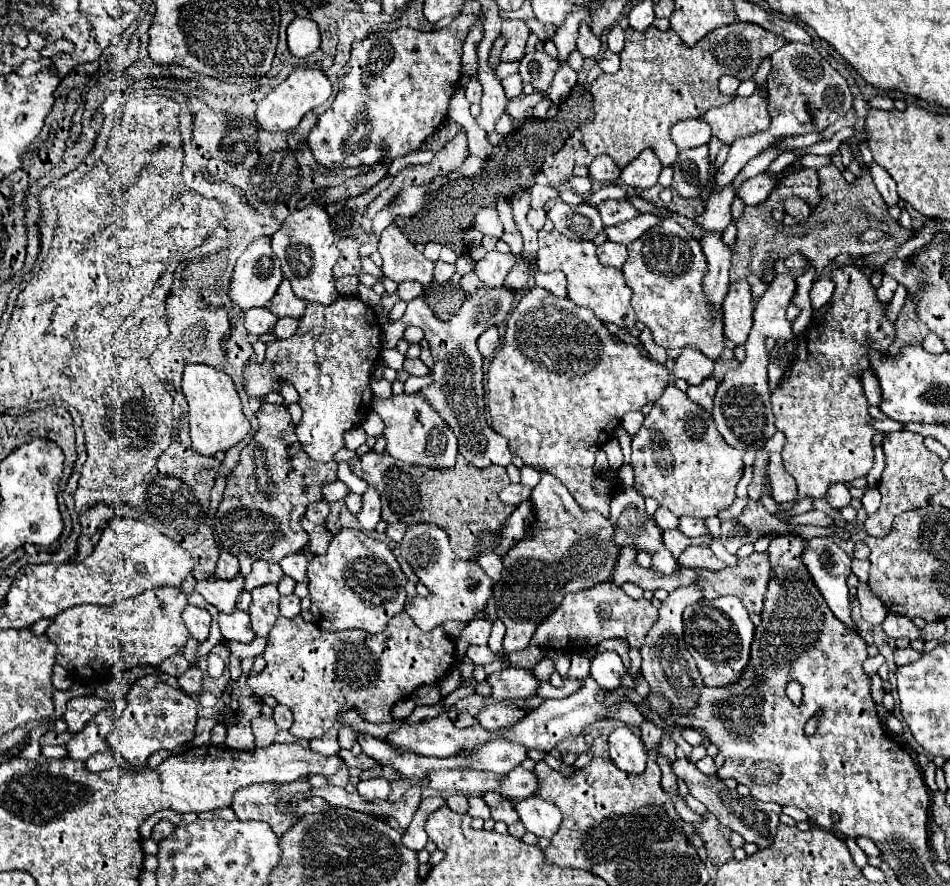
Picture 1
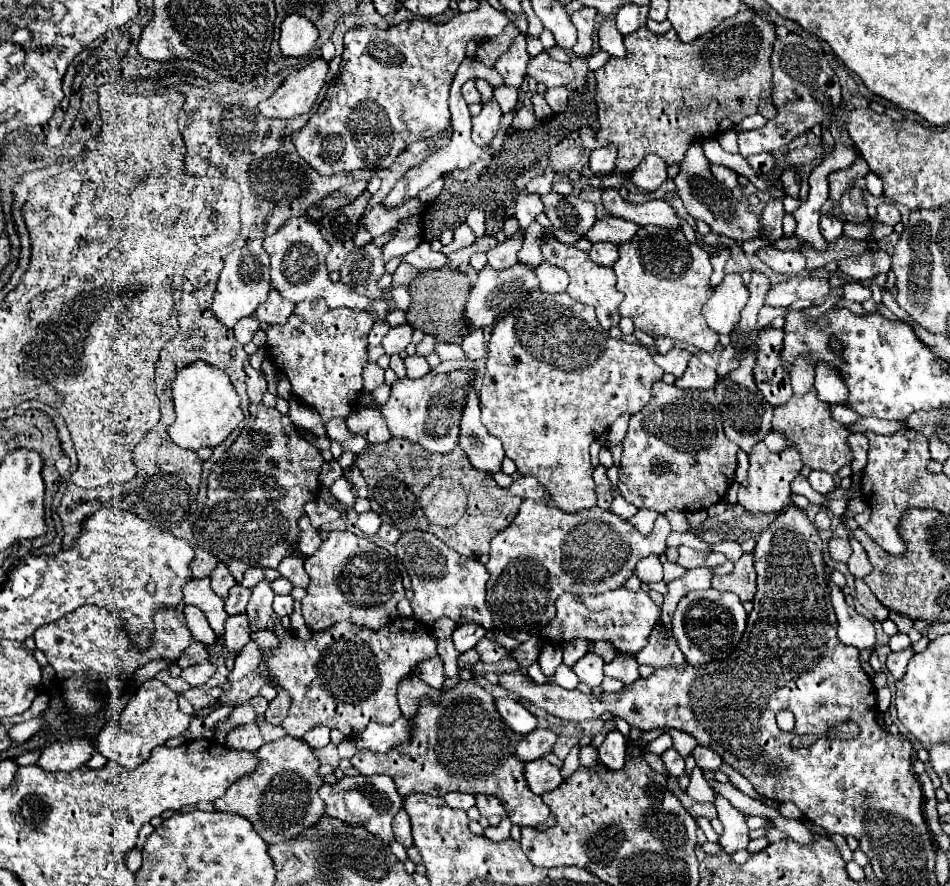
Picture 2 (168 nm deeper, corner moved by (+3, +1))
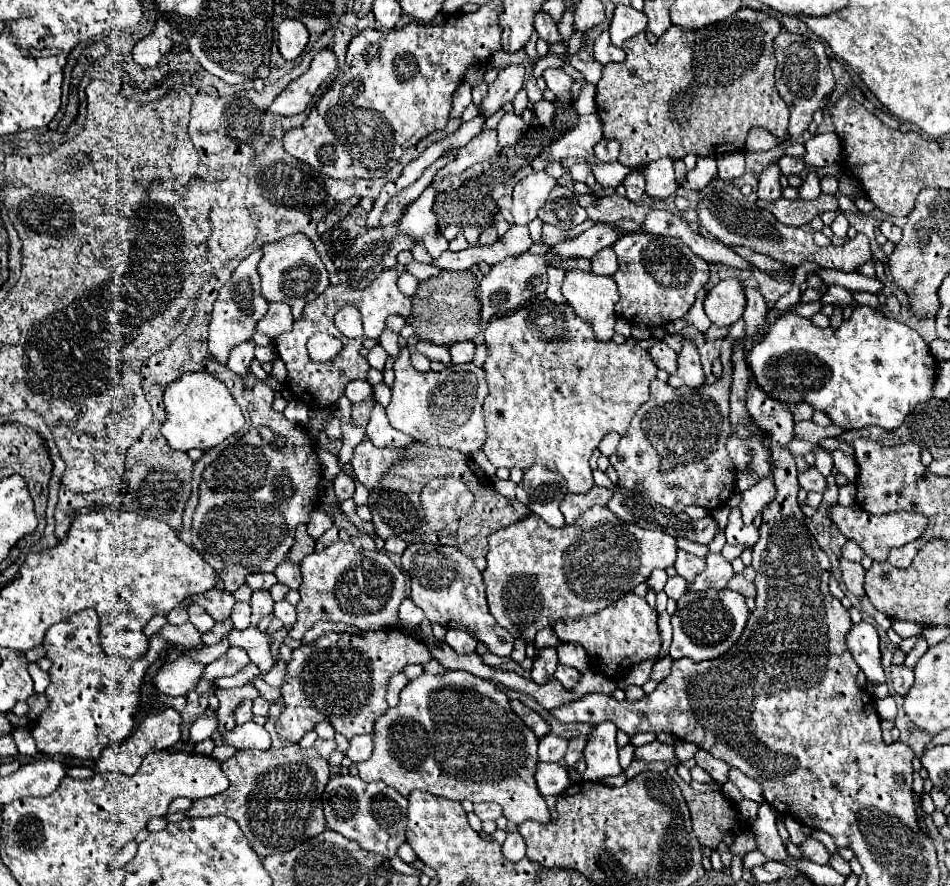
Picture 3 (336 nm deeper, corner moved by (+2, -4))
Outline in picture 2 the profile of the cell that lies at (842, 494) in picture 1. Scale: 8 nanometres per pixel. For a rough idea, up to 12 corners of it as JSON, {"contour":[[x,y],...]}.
{"contour":[[812,470],[808,480],[824,496],[836,490],[834,478]]}

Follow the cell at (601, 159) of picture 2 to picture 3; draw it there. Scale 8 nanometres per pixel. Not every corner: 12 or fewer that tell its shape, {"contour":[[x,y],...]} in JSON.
{"contour":[[601,139],[595,157],[605,163],[617,161],[617,141]]}

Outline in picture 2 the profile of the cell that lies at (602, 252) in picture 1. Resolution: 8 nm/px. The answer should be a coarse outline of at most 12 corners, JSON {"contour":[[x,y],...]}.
{"contour":[[596,242],[588,254],[600,266],[620,258],[614,242]]}

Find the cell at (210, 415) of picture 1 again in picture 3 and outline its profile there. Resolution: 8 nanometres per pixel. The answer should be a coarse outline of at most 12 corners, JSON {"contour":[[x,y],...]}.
{"contour":[[187,373],[163,393],[161,433],[207,451],[245,417],[227,385]]}

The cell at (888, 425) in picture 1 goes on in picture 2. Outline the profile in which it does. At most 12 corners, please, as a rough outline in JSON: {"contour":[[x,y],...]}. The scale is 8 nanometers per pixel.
{"contour":[[832,406],[836,420],[854,424],[862,416],[848,406]]}

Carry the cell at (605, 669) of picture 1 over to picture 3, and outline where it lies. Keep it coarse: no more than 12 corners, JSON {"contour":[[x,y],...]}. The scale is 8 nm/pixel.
{"contour":[[557,665],[553,677],[573,689],[581,673],[573,667]]}

